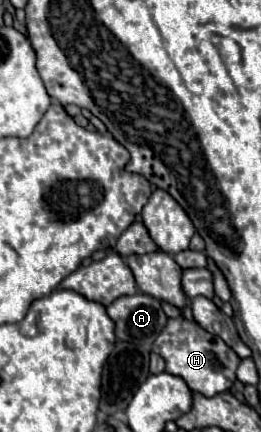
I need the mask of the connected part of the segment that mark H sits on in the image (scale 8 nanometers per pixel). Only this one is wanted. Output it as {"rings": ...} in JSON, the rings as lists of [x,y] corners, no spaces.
{"rings":[[[182,315],[168,319],[164,329],[160,331],[160,337],[156,337],[156,341],[152,343],[152,351],[164,359],[166,373],[182,377],[190,391],[202,393],[204,397],[214,397],[226,391],[236,379],[234,371],[240,363],[240,357],[220,337],[208,333],[196,321],[188,321]]]}

